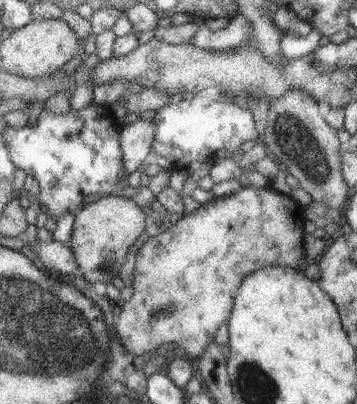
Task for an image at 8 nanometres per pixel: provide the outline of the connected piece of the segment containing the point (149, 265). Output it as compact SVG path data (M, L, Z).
M243 186L236 193L215 197L204 205L199 205L195 211L184 213L163 233L149 237L135 255L131 282L133 293L120 306L114 327L123 349L128 354L148 356L156 348L164 348L171 343L180 353L189 355L189 360L194 362L213 340L217 327L226 323L233 305L235 289L245 275L265 265L281 265L301 271L304 269L306 263L303 261L302 239L305 234L305 218L304 207L291 196L270 186L263 189Z

